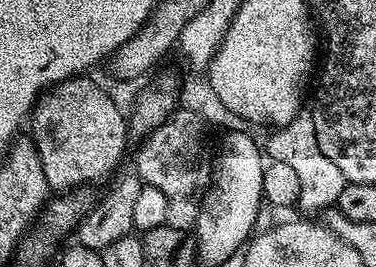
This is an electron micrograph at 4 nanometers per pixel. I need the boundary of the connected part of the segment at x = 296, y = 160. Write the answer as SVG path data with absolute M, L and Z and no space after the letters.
M300 111L298 116L292 118L288 124L278 125L275 132L265 140L265 152L271 160L285 162L297 173L297 179L301 181L301 198L299 199L298 211L303 214L315 214L311 212L322 213L324 210L338 205L341 198L341 190L349 181L345 174L335 163L330 160L322 151L321 146L317 146L317 130L313 130L313 118L310 111Z

